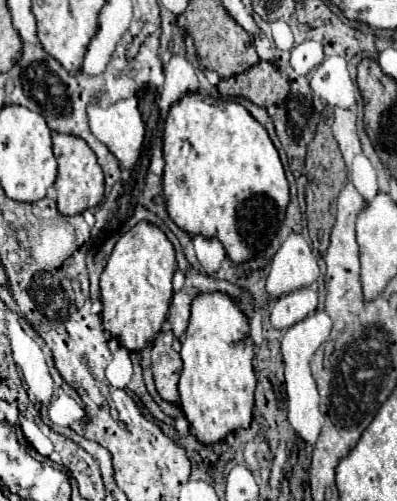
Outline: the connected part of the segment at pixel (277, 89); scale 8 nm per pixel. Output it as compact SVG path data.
M258 62L250 70L228 80L220 80L218 84L218 92L222 96L246 98L262 108L282 104L288 90L290 90L288 78L284 78L270 62Z

